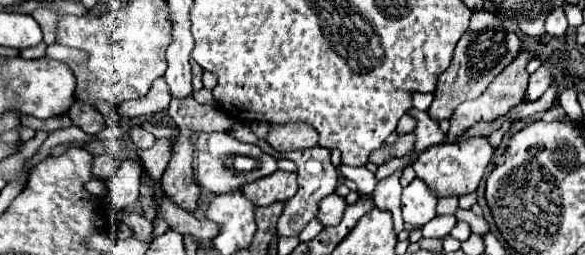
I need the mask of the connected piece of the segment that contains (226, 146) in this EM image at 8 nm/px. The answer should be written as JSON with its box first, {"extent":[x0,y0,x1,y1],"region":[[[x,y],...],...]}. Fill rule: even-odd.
{"extent":[196,133,278,193],"region":[[[200,133],[198,135],[198,147],[196,147],[196,151],[198,151],[198,163],[196,163],[196,179],[198,179],[198,185],[202,189],[214,191],[214,193],[228,193],[228,191],[240,189],[242,185],[246,185],[250,181],[256,181],[260,177],[268,177],[274,171],[278,171],[276,159],[272,155],[264,153],[258,145],[250,145],[250,143],[236,141],[228,133]],[[236,155],[244,155],[244,157],[256,159],[258,167],[254,171],[250,171],[250,173],[236,171],[234,165],[232,165]]]}

